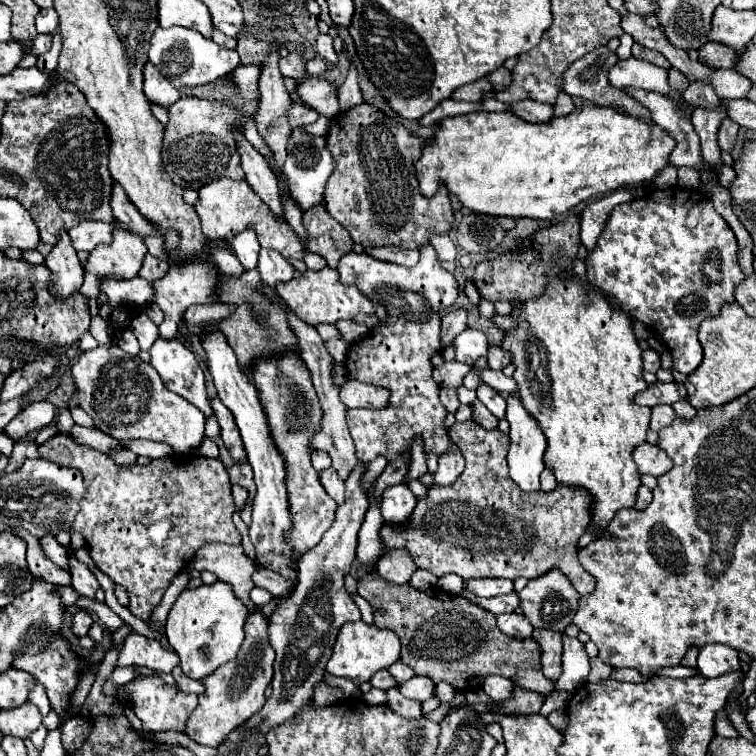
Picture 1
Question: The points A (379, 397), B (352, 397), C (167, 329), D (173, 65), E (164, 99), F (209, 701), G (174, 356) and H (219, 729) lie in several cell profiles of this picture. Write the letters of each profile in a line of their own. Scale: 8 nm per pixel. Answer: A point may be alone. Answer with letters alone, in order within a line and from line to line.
A B
C
D
E
F H
G

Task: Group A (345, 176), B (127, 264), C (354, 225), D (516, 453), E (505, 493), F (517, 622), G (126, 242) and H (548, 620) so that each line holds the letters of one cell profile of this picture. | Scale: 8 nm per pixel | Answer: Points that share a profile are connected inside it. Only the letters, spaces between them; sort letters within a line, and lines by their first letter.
A C
B G
D
E
F
H

